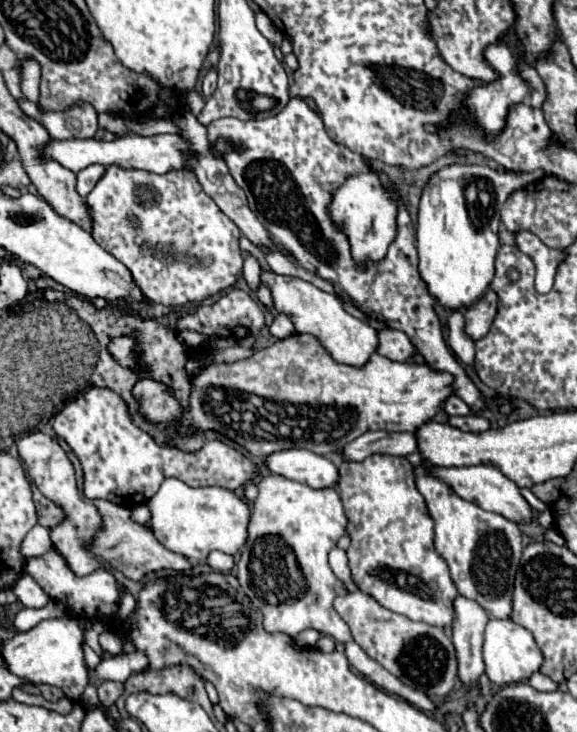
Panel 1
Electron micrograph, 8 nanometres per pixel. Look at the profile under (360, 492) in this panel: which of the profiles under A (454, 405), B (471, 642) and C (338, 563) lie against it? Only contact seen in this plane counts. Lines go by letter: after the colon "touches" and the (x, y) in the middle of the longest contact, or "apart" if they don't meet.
A: apart
B: touches (454, 610)
C: touches (351, 571)

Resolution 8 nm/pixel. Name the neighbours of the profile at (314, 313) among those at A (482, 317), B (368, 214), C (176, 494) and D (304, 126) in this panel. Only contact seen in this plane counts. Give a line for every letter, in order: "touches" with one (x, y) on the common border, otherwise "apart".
A: apart
B: apart
C: apart
D: touches (338, 297)

